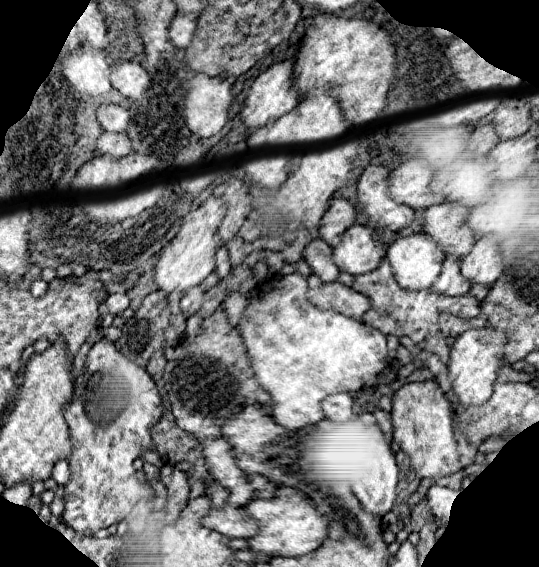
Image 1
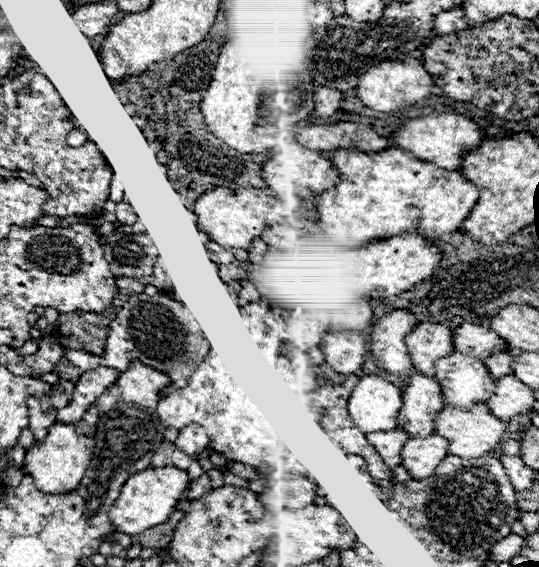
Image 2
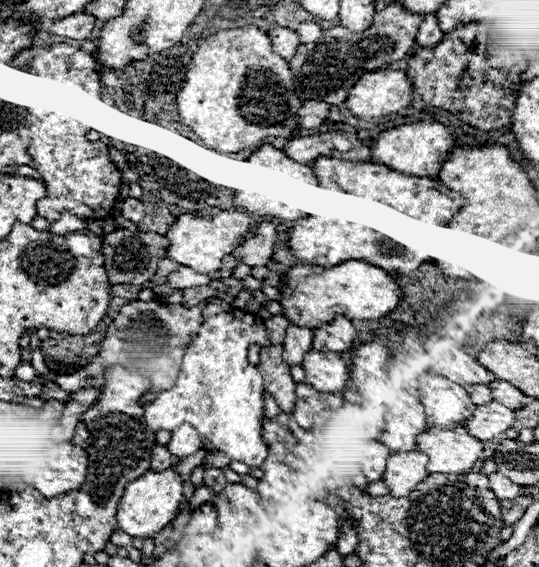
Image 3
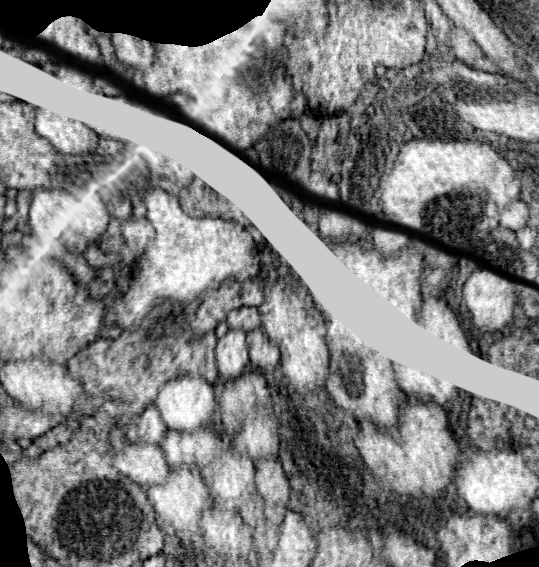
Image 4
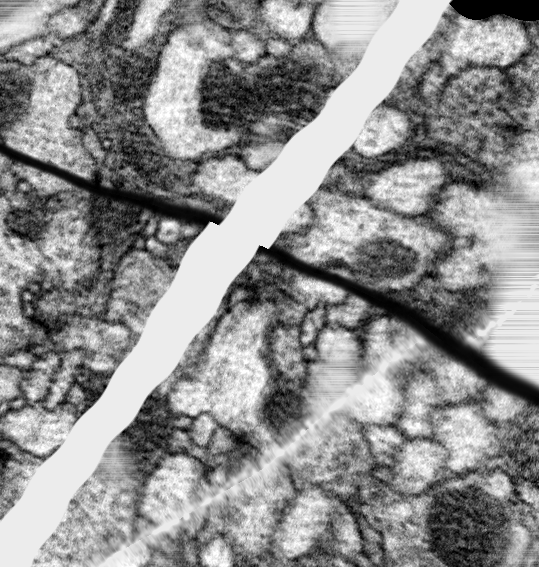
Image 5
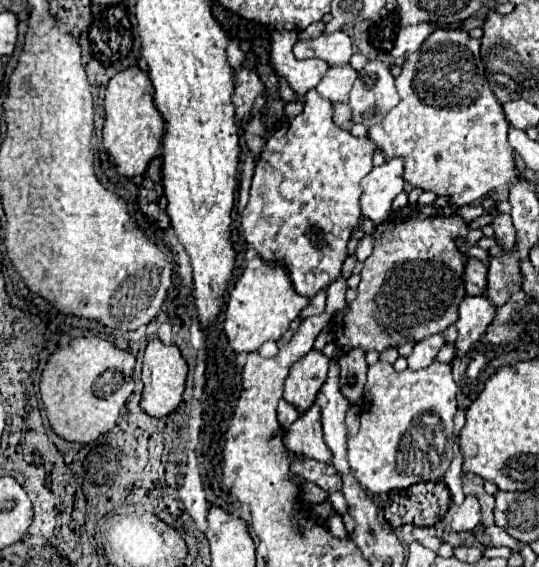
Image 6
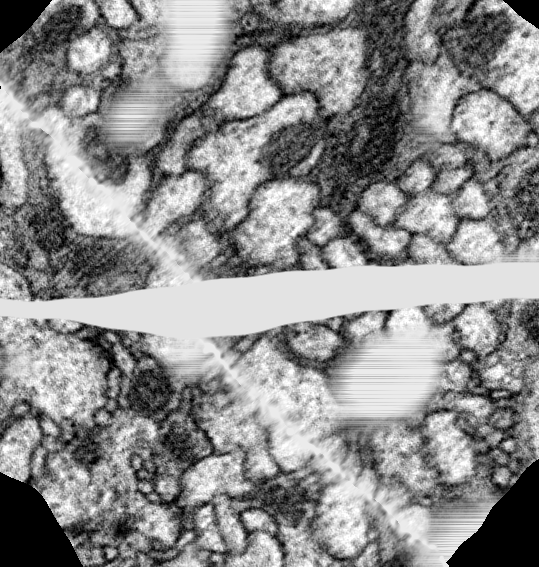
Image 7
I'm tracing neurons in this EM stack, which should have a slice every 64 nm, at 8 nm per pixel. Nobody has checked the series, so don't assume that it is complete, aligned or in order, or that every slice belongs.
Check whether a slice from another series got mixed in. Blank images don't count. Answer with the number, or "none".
6

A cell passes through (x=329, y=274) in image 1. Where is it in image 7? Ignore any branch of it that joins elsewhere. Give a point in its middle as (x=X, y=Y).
(x=310, y=260)

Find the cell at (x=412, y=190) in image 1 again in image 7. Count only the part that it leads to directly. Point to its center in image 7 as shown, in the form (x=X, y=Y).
(x=381, y=201)

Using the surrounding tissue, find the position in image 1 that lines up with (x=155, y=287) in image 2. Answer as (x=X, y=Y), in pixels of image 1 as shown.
(x=172, y=347)

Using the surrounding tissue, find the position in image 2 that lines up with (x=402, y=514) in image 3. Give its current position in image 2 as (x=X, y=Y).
(x=419, y=501)

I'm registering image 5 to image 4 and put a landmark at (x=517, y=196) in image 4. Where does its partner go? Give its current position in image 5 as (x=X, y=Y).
(x=232, y=34)

